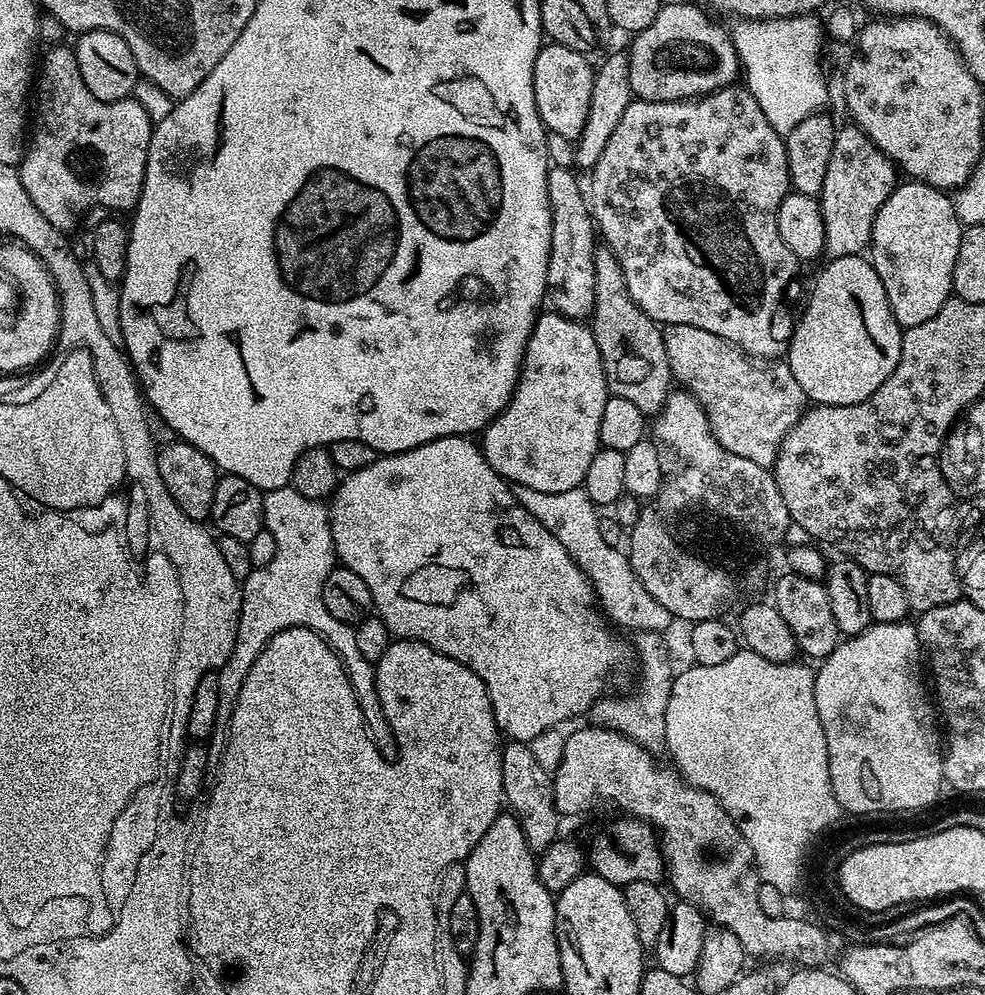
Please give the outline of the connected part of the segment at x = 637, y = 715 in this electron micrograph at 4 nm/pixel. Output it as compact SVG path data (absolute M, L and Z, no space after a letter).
M639 631L635 635L634 650L638 659L638 668L640 664L640 680L635 692L628 696L620 696L618 698L609 695L601 697L597 700L590 713L591 720L597 727L612 729L615 732L622 733L628 736L632 741L638 742L643 748L651 752L658 752L665 747L665 728L666 728L666 705L669 702L669 694L672 689L672 682L674 677L670 672L670 665L668 664L668 654L665 650L663 637L657 632L643 632Z

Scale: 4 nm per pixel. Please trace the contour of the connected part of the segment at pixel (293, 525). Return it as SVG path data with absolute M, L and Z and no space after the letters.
M291 486L270 490L264 493L264 527L263 531L274 534L276 553L266 566L253 568L242 582L240 589L240 617L238 630L234 638L234 650L230 650L230 658L218 669L218 722L214 722L212 737L207 740L209 765L219 765L224 756L224 747L228 744L230 718L238 698L238 690L242 690L242 682L246 674L250 674L250 666L254 666L254 658L262 654L264 644L287 628L309 628L318 632L318 618L330 618L330 610L326 610L326 602L322 602L322 582L326 582L326 574L337 567L336 547L332 537L332 527L328 521L328 508L321 501L306 498L306 494L298 494Z

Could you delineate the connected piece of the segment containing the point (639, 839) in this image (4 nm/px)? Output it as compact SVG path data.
M620 818L613 824L608 824L605 828L600 828L592 836L588 848L586 844L586 864L595 875L606 878L606 882L611 884L625 885L630 882L650 882L651 884L660 884L666 876L666 865L664 863L664 854L660 851L660 842L658 833L652 825L644 820L635 818Z

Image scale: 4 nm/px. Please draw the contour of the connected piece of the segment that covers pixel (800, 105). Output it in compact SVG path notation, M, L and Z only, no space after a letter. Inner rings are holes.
M812 14L783 16L780 20L737 19L730 28L732 44L740 55L743 83L754 94L754 102L762 106L766 122L781 134L794 130L802 118L821 111L828 100L828 84L820 69L822 24L816 19Z

